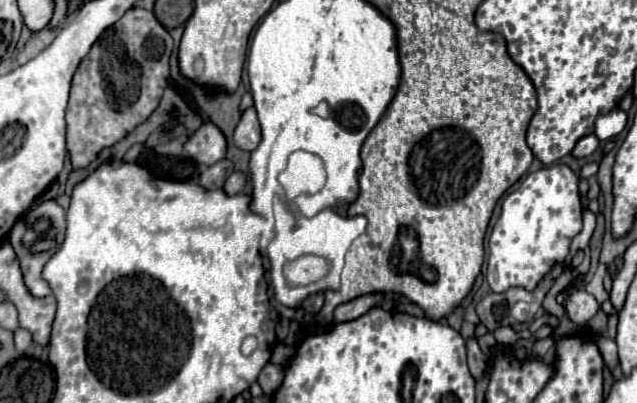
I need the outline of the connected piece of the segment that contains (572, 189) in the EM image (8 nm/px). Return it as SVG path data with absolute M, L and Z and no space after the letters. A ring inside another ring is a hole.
M555 164L531 172L517 190L513 190L501 206L501 216L489 236L487 282L493 292L507 288L535 288L539 276L551 272L555 260L567 256L567 244L581 230L581 200L577 176L565 164Z

